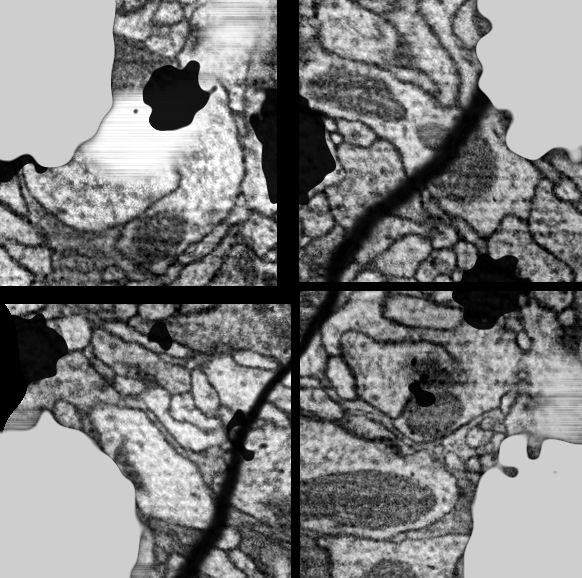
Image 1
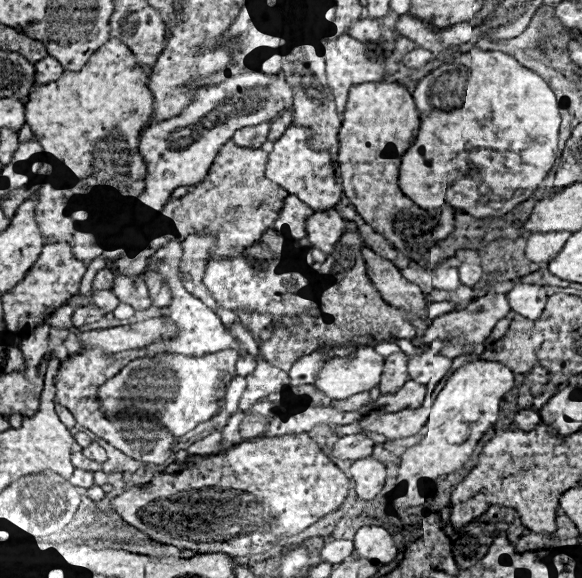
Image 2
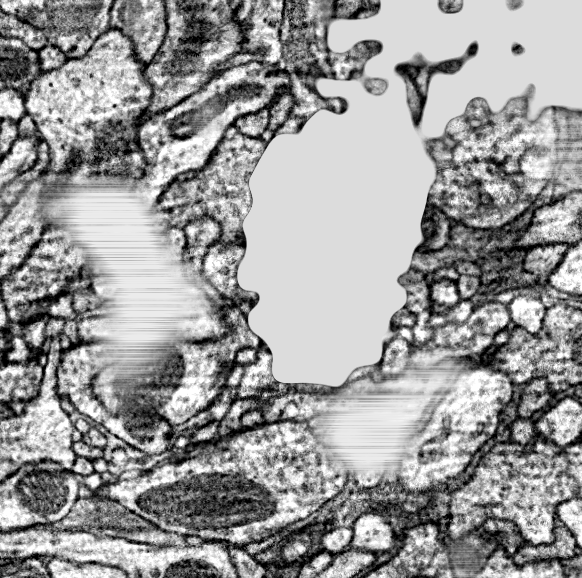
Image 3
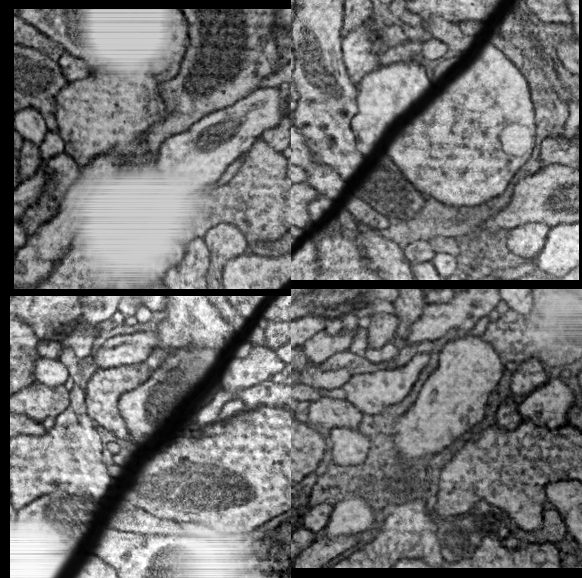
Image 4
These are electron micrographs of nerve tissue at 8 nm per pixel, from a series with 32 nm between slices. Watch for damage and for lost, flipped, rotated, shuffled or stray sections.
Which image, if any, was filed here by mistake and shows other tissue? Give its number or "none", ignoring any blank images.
none

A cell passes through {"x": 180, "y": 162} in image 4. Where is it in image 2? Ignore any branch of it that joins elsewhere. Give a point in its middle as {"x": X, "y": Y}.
{"x": 178, "y": 152}

